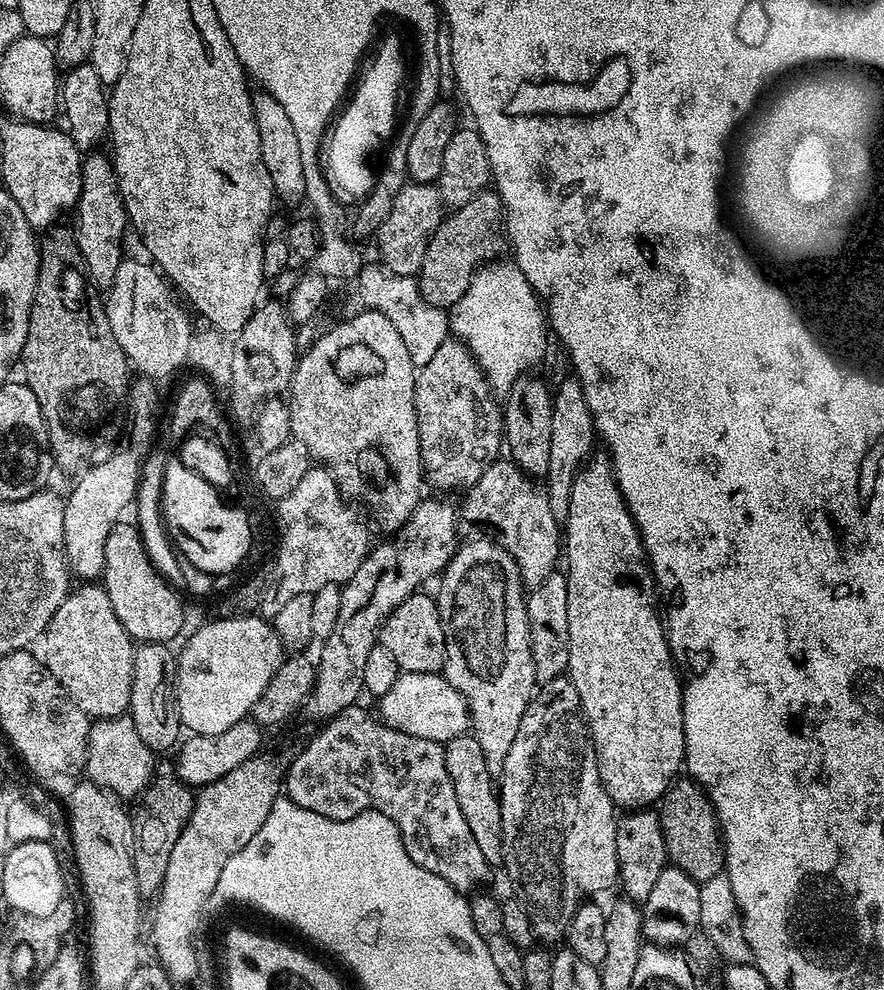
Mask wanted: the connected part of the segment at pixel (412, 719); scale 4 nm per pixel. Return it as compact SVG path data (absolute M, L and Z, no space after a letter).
M401 672L394 686L390 686L386 694L379 696L378 704L380 708L363 709L362 712L373 727L384 728L403 736L426 738L433 742L438 742L446 734L453 732L468 709L462 694L458 694L458 690L454 690L454 686L450 686L450 682L440 672Z

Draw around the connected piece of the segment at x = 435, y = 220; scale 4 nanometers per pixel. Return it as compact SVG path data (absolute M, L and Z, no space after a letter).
M416 181L405 183L406 186L393 195L390 214L382 221L376 233L376 239L384 252L384 266L395 276L414 276L419 273L426 246L434 230L444 217L439 188L433 183L424 184Z

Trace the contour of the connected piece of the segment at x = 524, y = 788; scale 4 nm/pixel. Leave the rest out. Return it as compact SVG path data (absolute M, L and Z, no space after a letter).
M567 675L543 681L529 700L514 738L510 738L504 768L498 781L498 864L504 867L510 902L522 914L535 951L555 958L568 947L566 921L573 915L572 899L588 896L612 878L611 838L613 825L600 800L592 765L586 751L586 736L580 723L580 699Z

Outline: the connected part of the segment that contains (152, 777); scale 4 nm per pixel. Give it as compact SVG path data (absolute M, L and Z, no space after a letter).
M126 718L91 725L86 780L123 808L130 809L146 797L156 780L157 763L157 757L142 746L134 726Z

